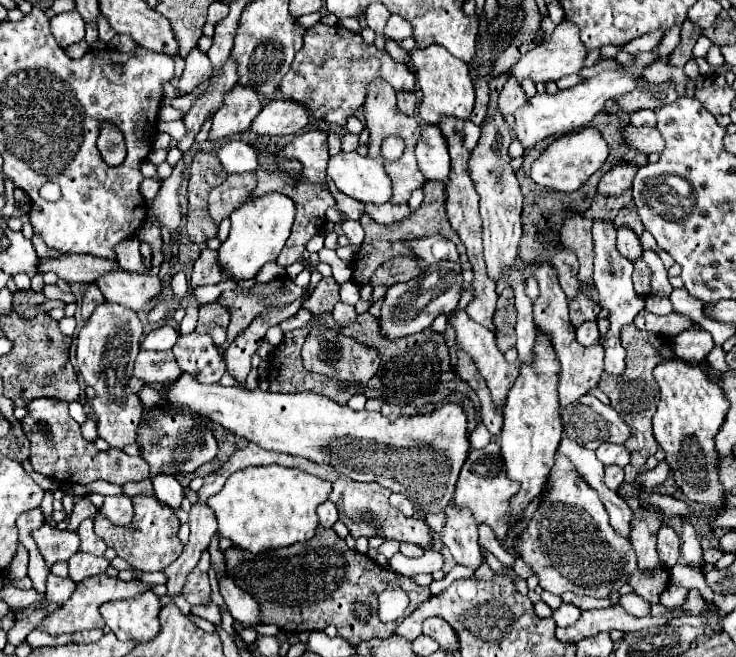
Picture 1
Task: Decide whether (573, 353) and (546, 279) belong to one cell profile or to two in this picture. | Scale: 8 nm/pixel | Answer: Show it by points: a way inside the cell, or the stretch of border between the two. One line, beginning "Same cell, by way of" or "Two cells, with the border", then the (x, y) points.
Same cell, by way of (571, 354), (554, 319)

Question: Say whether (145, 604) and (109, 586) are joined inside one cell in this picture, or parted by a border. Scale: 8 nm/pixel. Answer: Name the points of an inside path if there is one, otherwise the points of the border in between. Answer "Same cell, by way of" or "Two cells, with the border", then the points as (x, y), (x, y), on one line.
Two cells, with the border (105, 625), (104, 618), (100, 613), (100, 607), (104, 603), (107, 603), (111, 600), (123, 600), (126, 597), (136, 598), (152, 590)

